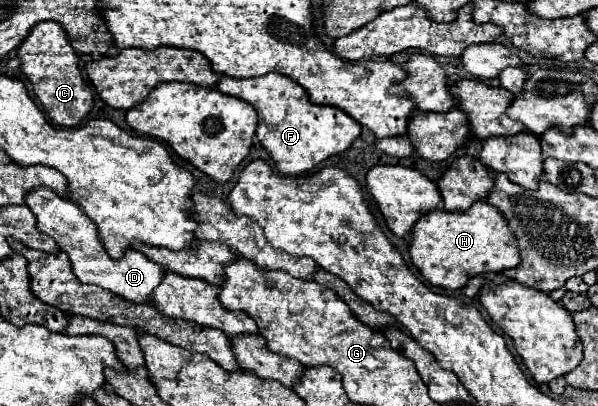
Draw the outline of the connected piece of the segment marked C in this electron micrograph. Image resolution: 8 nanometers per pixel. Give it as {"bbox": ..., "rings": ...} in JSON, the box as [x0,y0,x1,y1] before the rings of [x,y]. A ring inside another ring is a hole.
{"bbox":[16,21,94,127],"rings":[[[54,21],[36,23],[30,29],[26,41],[20,43],[20,47],[16,49],[16,57],[22,61],[20,69],[34,85],[34,95],[40,99],[52,123],[60,127],[80,125],[84,117],[90,113],[94,99],[90,87],[86,87],[86,81],[82,79],[82,73],[78,69],[78,55],[68,43],[64,29]]]}

